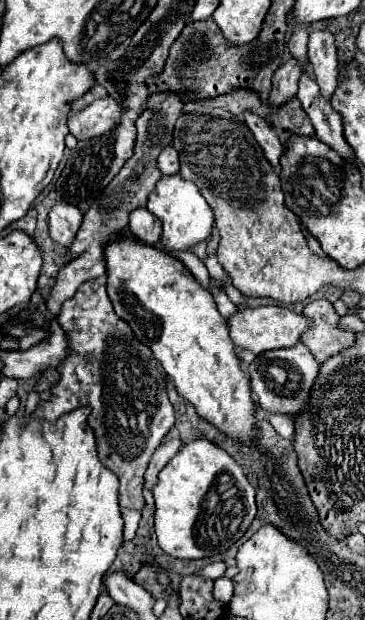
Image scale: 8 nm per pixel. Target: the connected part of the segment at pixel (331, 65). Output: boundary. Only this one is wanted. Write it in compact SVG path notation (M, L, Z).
M313 31L309 35L309 61L315 71L315 81L321 87L321 95L331 99L339 81L337 51L333 45L333 35L329 31Z

